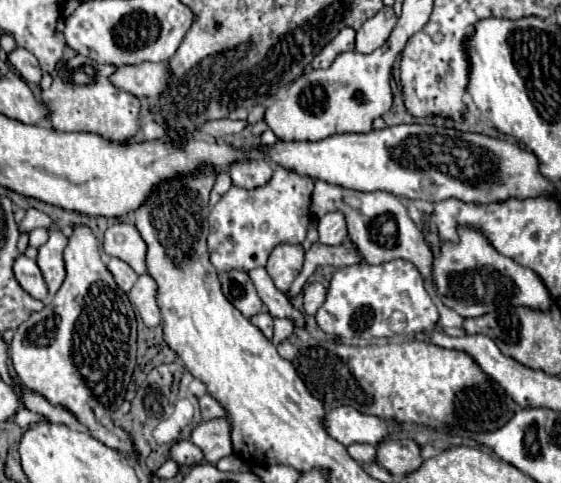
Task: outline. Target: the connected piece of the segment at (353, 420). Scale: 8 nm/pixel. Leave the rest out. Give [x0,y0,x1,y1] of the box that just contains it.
[322,407,388,445]

